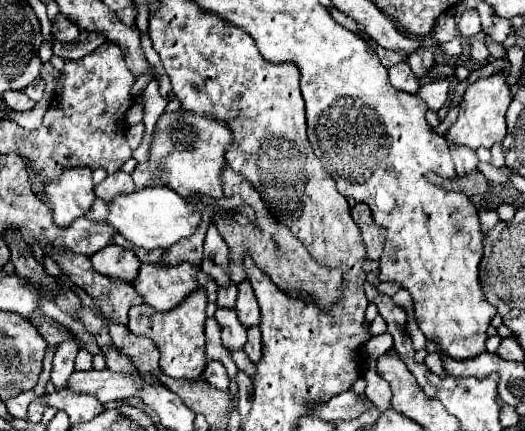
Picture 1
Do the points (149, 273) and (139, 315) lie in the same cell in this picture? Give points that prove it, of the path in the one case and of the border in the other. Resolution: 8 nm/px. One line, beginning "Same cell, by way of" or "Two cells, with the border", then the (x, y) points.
Two cells, with the border (143, 303), (155, 308), (155, 311), (167, 312), (179, 306), (180, 302), (196, 290), (196, 288), (204, 289), (207, 292), (209, 302)

